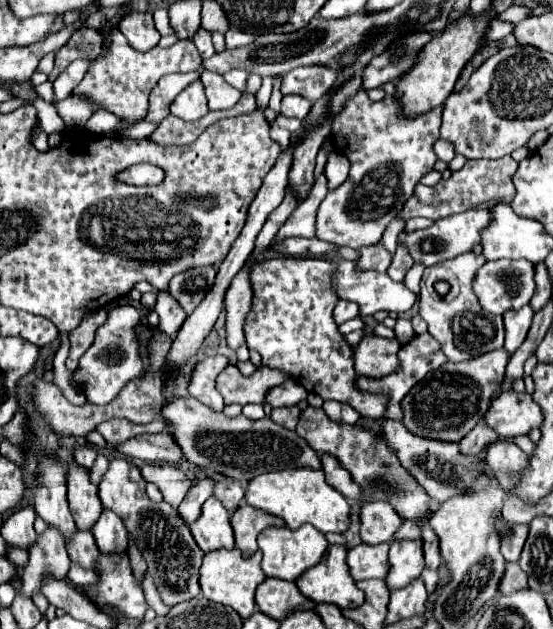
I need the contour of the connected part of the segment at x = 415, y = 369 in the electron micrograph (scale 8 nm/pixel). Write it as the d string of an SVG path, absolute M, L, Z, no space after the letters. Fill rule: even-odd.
M423 333L423 335L417 335L413 341L409 341L407 345L401 347L401 351L399 351L399 361L401 361L401 367L399 367L395 373L387 375L385 379L357 377L357 385L359 385L363 391L371 391L371 393L389 393L389 395L391 395L391 403L389 403L389 407L387 407L385 417L387 417L387 419L397 419L397 421L401 421L401 417L403 417L401 405L399 405L399 403L401 403L401 399L407 395L407 391L409 391L417 381L421 381L429 371L441 367L441 365L447 361L447 357L441 353L439 343L437 343L429 333Z

